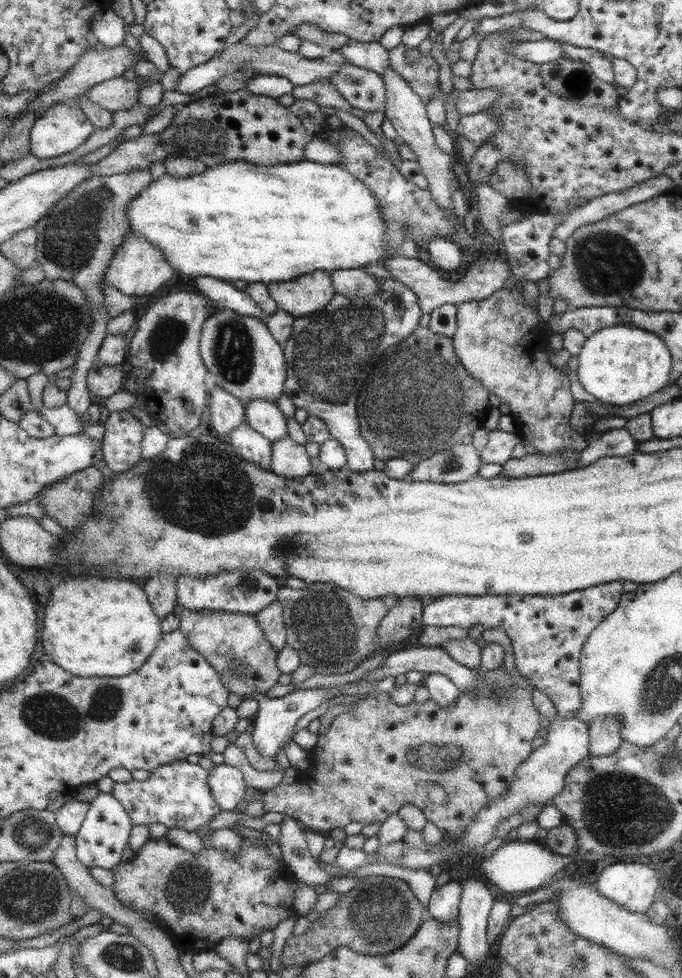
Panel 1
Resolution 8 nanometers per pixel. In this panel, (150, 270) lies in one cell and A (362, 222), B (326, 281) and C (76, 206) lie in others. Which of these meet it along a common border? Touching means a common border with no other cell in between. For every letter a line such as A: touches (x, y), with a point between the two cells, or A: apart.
A: touches (158, 247)
B: apart
C: touches (111, 257)

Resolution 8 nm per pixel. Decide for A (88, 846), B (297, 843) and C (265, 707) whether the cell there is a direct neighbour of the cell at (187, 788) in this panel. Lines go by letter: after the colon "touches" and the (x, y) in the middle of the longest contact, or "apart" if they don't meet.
A: touches (123, 806)
B: apart
C: apart

